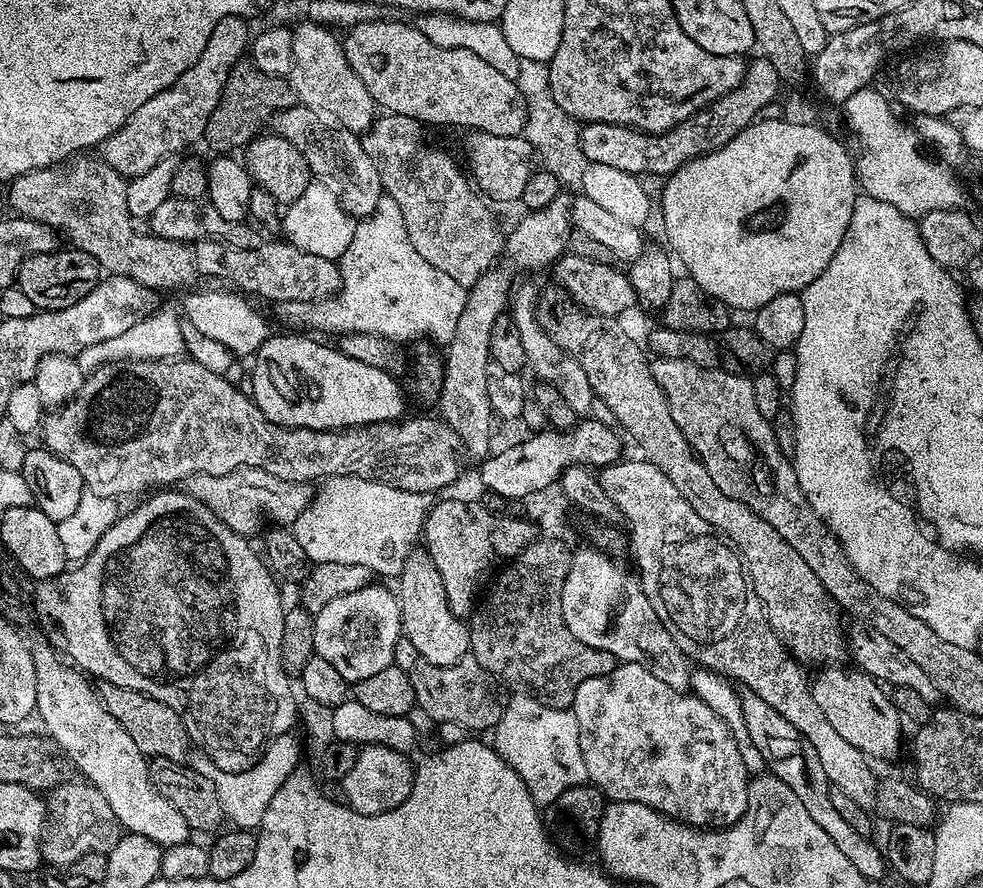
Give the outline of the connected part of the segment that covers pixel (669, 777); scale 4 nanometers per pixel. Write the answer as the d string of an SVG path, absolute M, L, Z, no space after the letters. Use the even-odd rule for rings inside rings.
M620 662L617 663L614 670L610 670L610 674L602 674L598 678L586 678L586 682L582 682L582 686L578 686L570 710L576 715L578 722L582 758L586 758L589 781L595 784L609 801L642 802L642 806L650 806L654 810L663 812L665 816L680 821L681 824L690 824L701 830L730 828L734 822L738 822L742 818L748 805L750 774L742 762L742 754L738 754L738 742L734 742L734 734L730 734L726 722L722 722L722 718L718 718L718 714L714 714L714 710L710 710L710 706L706 706L706 702L699 700L696 695L670 690L670 686L666 686L666 682L654 678L654 674L650 674L650 670L642 670L642 666L637 664Z

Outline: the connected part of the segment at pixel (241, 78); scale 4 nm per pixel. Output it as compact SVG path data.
M251 62L235 64L230 70L230 78L226 78L222 98L218 106L214 106L210 122L206 122L203 143L208 143L216 154L232 154L235 153L235 148L247 149L248 145L265 131L266 125L276 113L292 107L295 103L297 98L287 79L262 74L262 70L258 70Z

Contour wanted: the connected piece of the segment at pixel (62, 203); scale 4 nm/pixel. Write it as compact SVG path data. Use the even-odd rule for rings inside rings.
M76 158L71 162L65 162L59 166L53 166L51 168L39 168L33 172L28 172L24 176L17 176L15 180L11 181L7 185L8 188L8 204L13 208L15 215L17 217L23 218L25 220L33 220L39 224L45 224L48 228L55 228L57 233L62 234L65 241L68 240L73 249L90 254L90 258L94 258L100 264L101 269L105 273L114 276L125 276L130 278L134 282L138 282L143 288L150 288L153 290L159 290L159 288L180 288L183 284L188 284L191 282L195 276L198 276L198 269L196 266L196 257L194 255L193 249L187 244L179 244L173 240L167 240L161 236L154 236L151 234L145 234L136 232L137 221L134 217L128 213L128 207L126 206L126 190L128 189L128 180L121 176L118 170L114 170L111 166L104 161L102 158L96 158L96 160L80 160L84 158Z

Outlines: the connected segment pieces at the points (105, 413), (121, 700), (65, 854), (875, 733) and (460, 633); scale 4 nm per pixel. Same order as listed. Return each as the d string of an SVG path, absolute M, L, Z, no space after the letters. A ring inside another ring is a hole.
M179 358L169 360L118 360L111 364L103 364L100 368L93 370L84 377L84 385L76 391L73 400L58 408L51 409L42 421L42 433L44 432L43 447L48 448L62 462L70 462L78 474L82 474L84 486L87 491L103 496L115 496L125 498L132 496L135 492L147 493L149 490L159 489L161 486L174 486L178 480L187 481L190 476L198 474L230 474L239 468L257 468L266 470L266 474L274 474L274 478L282 478L286 482L295 484L306 484L309 482L323 482L334 476L357 476L366 478L374 482L382 482L386 486L394 486L398 490L410 490L411 492L426 492L429 494L440 494L443 488L448 488L460 476L460 452L462 456L462 445L458 434L443 419L432 416L416 416L413 420L401 418L391 424L363 424L357 428L335 428L327 432L326 430L306 430L305 428L284 428L276 424L266 414L262 414L260 407L255 400L251 399L247 391L239 392L230 381L224 376L219 376L216 372L211 372L204 364L199 364L196 358Z
M99 681L96 689L106 710L114 715L116 721L121 722L122 728L126 730L134 744L138 746L138 750L142 751L146 758L174 761L180 764L189 757L192 743L188 731L181 716L175 714L170 706L140 691L118 687L114 683Z
M87 782L72 783L60 784L46 796L50 823L46 829L42 856L52 866L78 862L82 854L107 854L120 841L122 835L118 818L114 810L110 810L110 802L106 802L102 790Z
M844 666L821 667L819 669L821 672L816 677L814 675L811 677L810 683L814 694L814 702L818 702L822 715L828 719L830 726L834 726L835 732L840 737L846 738L846 742L850 742L850 746L857 748L863 756L869 757L873 761L894 759L900 752L902 725L898 710L892 705L891 695L864 672L859 670L847 672L846 669L840 667Z
M414 550L409 554L398 583L402 635L414 642L421 661L434 666L454 666L462 657L469 655L469 625L450 610L446 586L442 586L442 574L438 574L438 566L434 566L427 551Z

